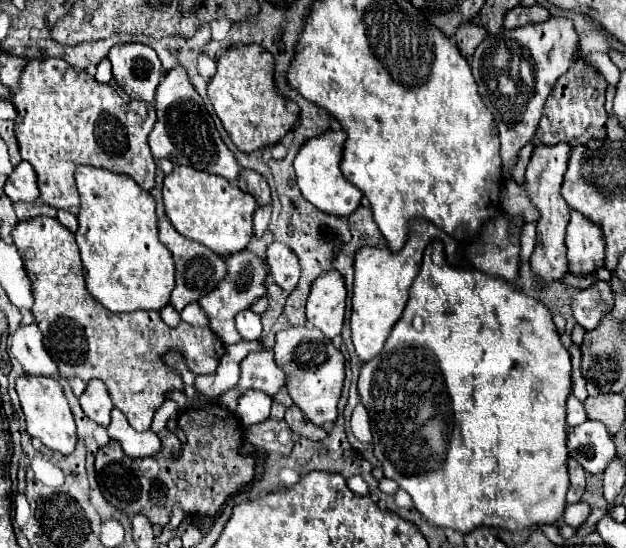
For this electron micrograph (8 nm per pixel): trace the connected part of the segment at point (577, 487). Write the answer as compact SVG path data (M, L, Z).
M568 460L568 474L570 474L570 490L568 490L568 504L576 504L580 502L582 494L584 494L584 486L586 486L586 470L574 460Z

